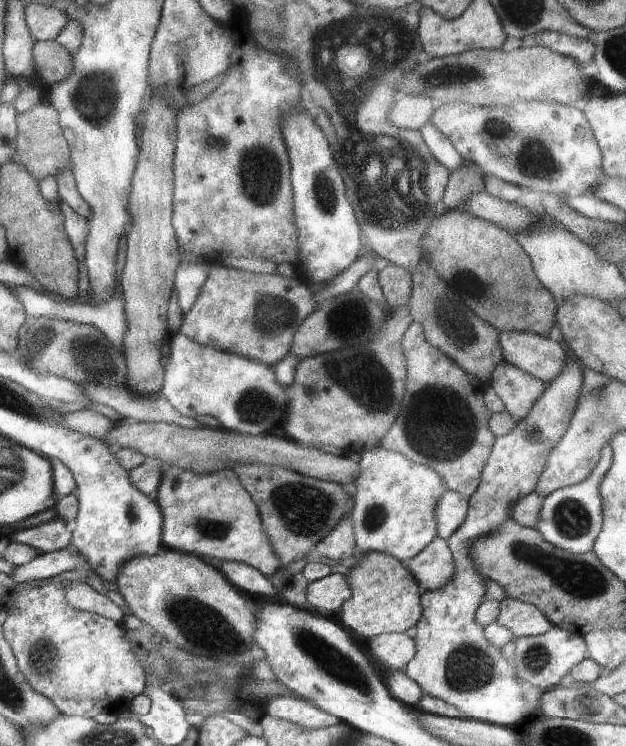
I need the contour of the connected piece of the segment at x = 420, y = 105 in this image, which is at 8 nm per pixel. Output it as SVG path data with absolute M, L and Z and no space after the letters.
M406 94L390 108L388 118L398 128L420 131L422 126L431 120L437 105L426 96Z

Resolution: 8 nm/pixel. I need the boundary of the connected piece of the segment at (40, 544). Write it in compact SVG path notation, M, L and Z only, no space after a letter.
M54 518L46 524L18 532L16 542L35 548L40 553L56 552L68 547L71 543L72 534L68 531L67 525L62 518Z

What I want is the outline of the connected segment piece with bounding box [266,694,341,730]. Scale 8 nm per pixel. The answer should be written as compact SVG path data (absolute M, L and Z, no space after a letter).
M290 694L272 696L266 702L266 712L270 716L274 716L274 718L286 720L286 722L296 724L296 726L306 728L306 730L326 728L341 722L333 714L324 712L324 710L320 710L317 706L296 698L296 696L290 696Z

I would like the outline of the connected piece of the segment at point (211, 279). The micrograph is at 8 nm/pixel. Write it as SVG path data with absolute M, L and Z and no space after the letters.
M222 263L208 266L206 282L195 298L194 306L182 318L181 330L190 340L200 342L204 346L218 348L222 352L234 352L258 362L266 362L268 366L278 364L288 352L298 327L305 318L318 308L312 292L305 281L299 278L284 278L280 274L254 274L243 270L225 267Z

